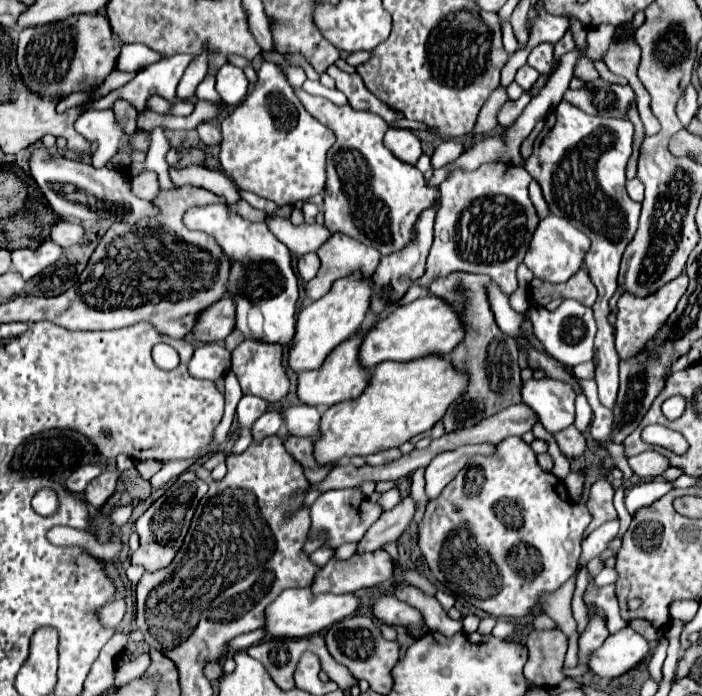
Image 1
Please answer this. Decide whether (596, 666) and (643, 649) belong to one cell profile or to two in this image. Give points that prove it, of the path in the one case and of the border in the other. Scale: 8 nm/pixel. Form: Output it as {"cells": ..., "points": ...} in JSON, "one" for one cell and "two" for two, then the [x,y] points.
{"cells":"one","points":[[637,648]]}

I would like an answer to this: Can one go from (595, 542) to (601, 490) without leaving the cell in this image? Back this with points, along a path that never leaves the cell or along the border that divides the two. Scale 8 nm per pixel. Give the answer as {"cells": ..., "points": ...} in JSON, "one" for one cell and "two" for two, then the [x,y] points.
{"cells":"two","points":[[585,535],[589,535],[605,522],[618,517]]}

